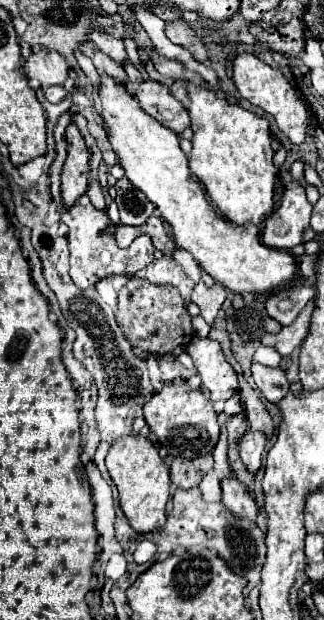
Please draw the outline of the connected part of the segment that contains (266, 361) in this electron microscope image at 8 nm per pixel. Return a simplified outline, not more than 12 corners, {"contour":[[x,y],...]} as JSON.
{"contour":[[260,346],[254,362],[278,366],[282,356],[274,348]]}

